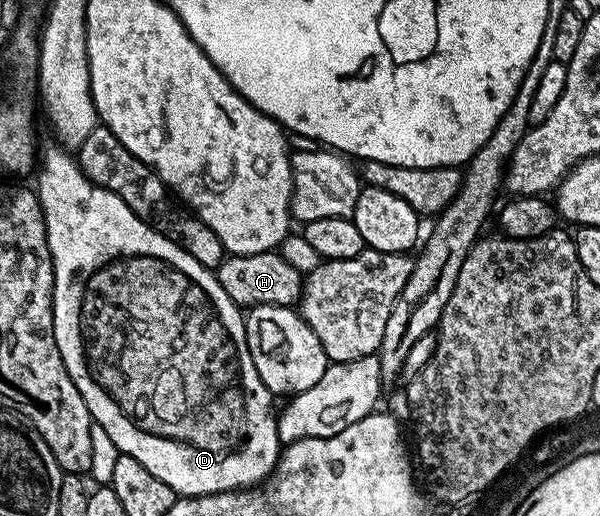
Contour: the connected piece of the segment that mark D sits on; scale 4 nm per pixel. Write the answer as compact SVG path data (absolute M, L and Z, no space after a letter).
M53 145L41 152L40 166L37 168L38 187L36 186L36 194L42 211L46 214L46 236L48 237L48 249L52 257L52 269L54 270L54 336L56 337L56 345L60 349L60 357L64 361L64 369L68 369L68 377L72 377L72 381L76 385L76 389L80 389L80 397L84 397L84 405L88 405L88 413L91 420L98 423L101 428L108 433L112 442L116 445L116 449L123 455L128 457L136 457L136 461L140 461L140 465L144 465L144 469L148 469L148 473L152 473L152 477L160 477L160 481L164 481L164 485L168 485L168 489L174 491L175 496L189 497L191 495L215 495L216 493L224 493L225 491L240 491L243 489L254 489L259 486L272 472L274 466L278 463L280 454L280 444L278 442L278 417L276 414L275 396L270 394L270 390L264 385L264 381L260 381L260 373L256 373L256 365L252 365L252 353L248 353L248 341L246 340L246 321L243 312L232 301L232 297L228 297L228 293L224 293L224 289L220 285L217 274L211 268L200 265L200 261L196 261L196 257L192 257L192 253L188 253L183 247L175 245L171 239L164 237L156 229L152 229L140 217L136 217L136 213L132 213L132 209L128 209L128 205L124 205L124 201L120 197L116 197L116 193L112 193L103 187L95 187L94 183L86 174L82 172L82 167L78 164L77 158L71 152L63 149L61 146Z

